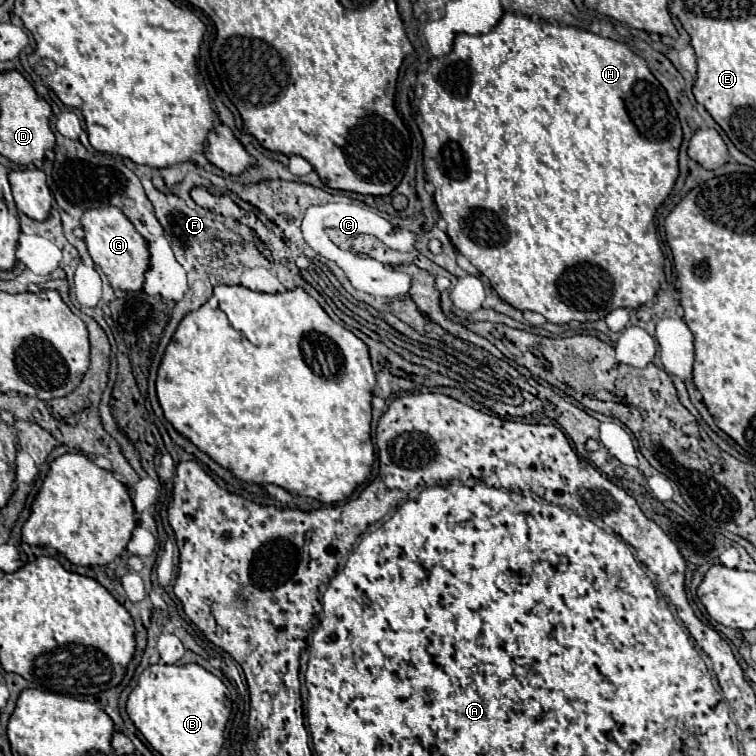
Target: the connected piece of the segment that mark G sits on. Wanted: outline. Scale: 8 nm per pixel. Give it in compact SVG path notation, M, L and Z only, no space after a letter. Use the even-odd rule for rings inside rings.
M108 206L108 208L96 208L84 212L82 228L84 228L84 242L88 252L92 260L106 274L112 288L126 292L140 290L144 282L144 272L148 270L150 264L150 252L148 252L148 242L136 232L130 220L118 208Z

